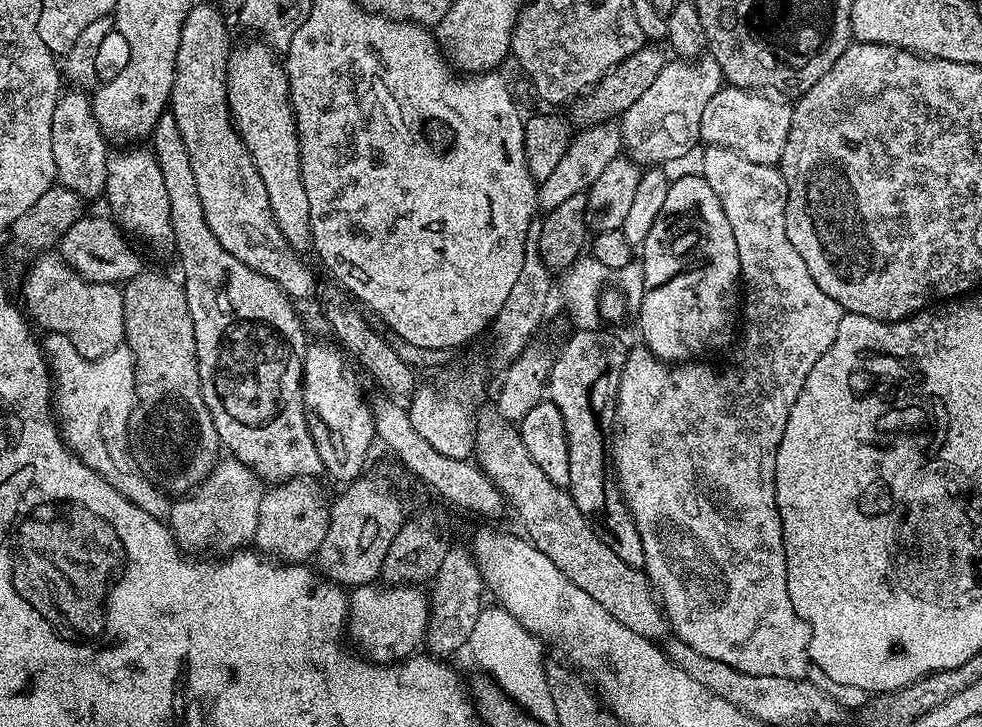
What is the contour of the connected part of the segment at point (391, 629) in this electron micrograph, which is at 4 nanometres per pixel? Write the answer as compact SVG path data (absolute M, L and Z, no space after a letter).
M380 582L358 585L351 589L348 597L346 636L375 664L399 664L421 651L428 635L429 611L430 596L423 587L411 584L385 586Z

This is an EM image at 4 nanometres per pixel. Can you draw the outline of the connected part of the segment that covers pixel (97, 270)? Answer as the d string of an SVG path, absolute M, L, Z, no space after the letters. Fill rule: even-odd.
M91 214L81 216L78 222L70 226L70 230L66 230L66 234L60 236L58 254L82 278L99 284L119 285L145 271L146 264L136 253L137 245L129 239L124 229L115 219L105 216L91 216Z

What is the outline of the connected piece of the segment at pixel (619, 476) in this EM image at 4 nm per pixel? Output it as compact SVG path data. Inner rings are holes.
M708 146L704 148L704 154L702 175L706 182L710 182L710 190L718 194L722 210L726 210L726 222L730 222L730 230L734 230L734 242L738 242L740 255L744 333L741 334L740 345L736 348L736 365L725 372L719 372L708 364L700 364L704 362L671 364L657 360L656 355L646 346L636 349L633 347L622 366L622 378L614 394L616 406L610 416L610 460L614 465L614 476L620 485L620 493L628 503L630 514L638 526L638 538L642 538L643 571L647 572L652 587L656 589L675 639L686 642L686 646L698 650L698 654L706 654L706 658L718 658L718 662L726 662L726 666L734 666L734 670L742 670L746 674L802 680L810 672L810 626L794 610L794 602L790 602L790 590L786 586L784 535L776 505L776 447L782 442L791 407L805 385L814 362L818 362L818 358L822 358L822 354L830 350L830 342L834 342L834 337L838 334L838 322L842 322L845 311L838 306L838 302L834 302L834 298L818 290L818 282L810 278L806 262L802 262L798 250L794 250L794 246L790 246L790 238L786 238L788 191L779 167L750 162L750 158L729 148Z

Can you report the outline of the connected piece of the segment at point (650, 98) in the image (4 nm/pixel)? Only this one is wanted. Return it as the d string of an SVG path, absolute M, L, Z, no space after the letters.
M688 58L669 59L658 78L654 78L653 84L643 92L642 98L619 117L623 147L637 164L663 166L668 159L679 158L701 143L702 110L706 110L706 102L710 102L725 83L718 62L704 59L699 62Z

